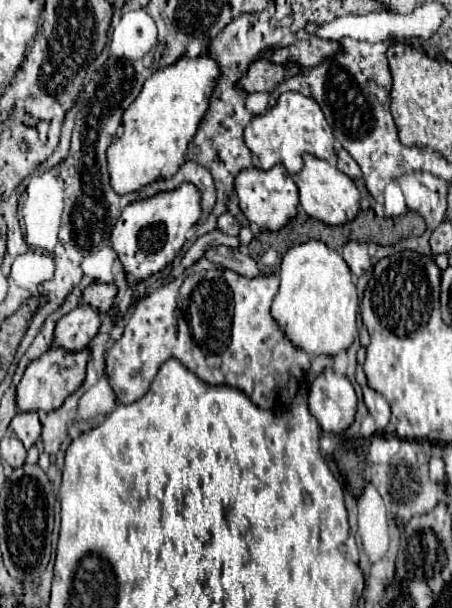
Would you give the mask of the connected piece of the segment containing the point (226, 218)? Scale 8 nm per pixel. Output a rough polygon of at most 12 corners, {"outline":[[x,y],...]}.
{"outline":[[231,213],[219,217],[219,231],[239,235],[239,223]]}

